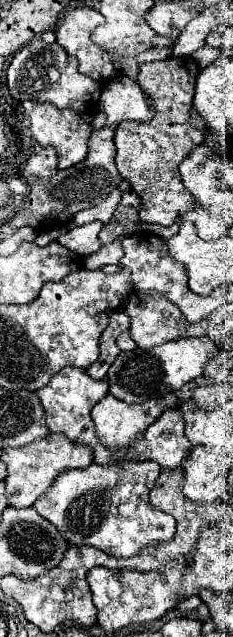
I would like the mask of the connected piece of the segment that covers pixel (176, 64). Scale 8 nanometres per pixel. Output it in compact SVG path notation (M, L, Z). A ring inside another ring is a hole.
M176 57L140 65L138 85L144 91L144 95L148 97L148 103L152 103L156 115L147 123L140 125L135 125L135 121L122 122L116 127L114 134L114 144L118 149L115 157L116 167L118 167L122 179L126 179L136 193L132 189L128 189L122 195L122 201L118 203L110 223L104 225L100 231L102 245L104 243L110 243L110 245L104 245L102 251L86 257L86 261L84 261L86 269L100 269L110 263L112 265L120 263L124 253L122 253L122 243L112 243L116 237L148 231L162 239L169 239L179 231L176 219L196 207L196 199L184 189L178 165L194 147L198 147L204 141L204 133L194 129L188 123L198 71L200 69L194 59L176 59Z

